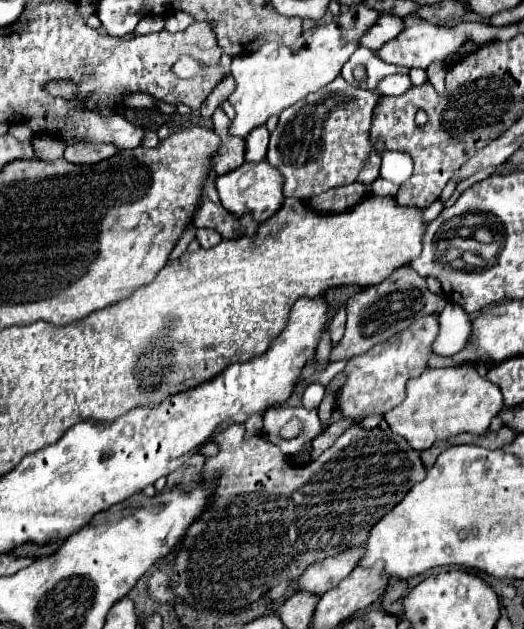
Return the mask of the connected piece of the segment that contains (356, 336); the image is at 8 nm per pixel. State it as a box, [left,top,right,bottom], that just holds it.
[330,265,446,361]

